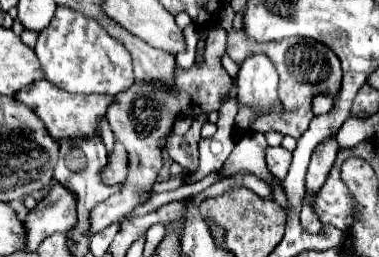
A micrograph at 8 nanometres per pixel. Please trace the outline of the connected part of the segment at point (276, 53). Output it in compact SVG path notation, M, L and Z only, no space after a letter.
M228 31L228 47L226 53L236 61L242 63L246 57L264 53L274 63L280 85L278 85L278 97L280 103L272 107L271 112L256 113L250 107L241 107L235 117L233 133L244 134L249 131L265 133L269 130L280 131L282 135L292 135L298 139L306 129L310 119L314 117L310 111L310 101L318 93L334 95L340 89L342 83L342 69L340 63L324 43L318 43L314 39L282 39L280 43L246 43L242 31Z

